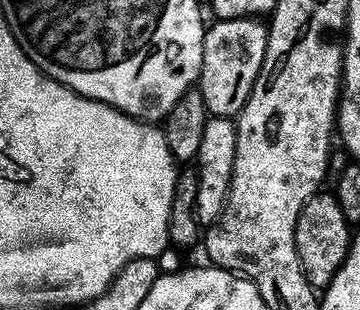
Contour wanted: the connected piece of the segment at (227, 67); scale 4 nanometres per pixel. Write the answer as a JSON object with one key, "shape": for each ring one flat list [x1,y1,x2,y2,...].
{"shape":[[249,17,246,19,216,19,213,24,213,27,211,24,204,32,198,90,202,93,202,101,206,101,209,116,236,117,246,105,254,89,254,81,262,69,262,61,266,57,266,45,268,44,268,23,260,17]]}

